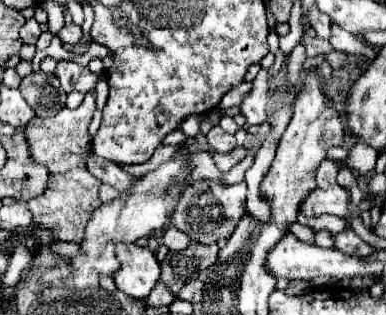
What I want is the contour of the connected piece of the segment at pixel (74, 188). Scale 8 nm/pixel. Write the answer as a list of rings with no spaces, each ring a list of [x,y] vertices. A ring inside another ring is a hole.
[[[85,97],[75,111],[61,109],[55,117],[47,119],[33,117],[33,121],[29,121],[29,125],[25,127],[33,159],[49,167],[47,189],[39,197],[29,201],[33,223],[39,227],[55,229],[55,237],[59,237],[61,241],[81,243],[87,219],[101,205],[99,201],[101,181],[93,177],[85,167],[85,159],[91,153],[91,139],[87,135],[87,127],[91,123],[93,113],[95,113],[95,97]]]

